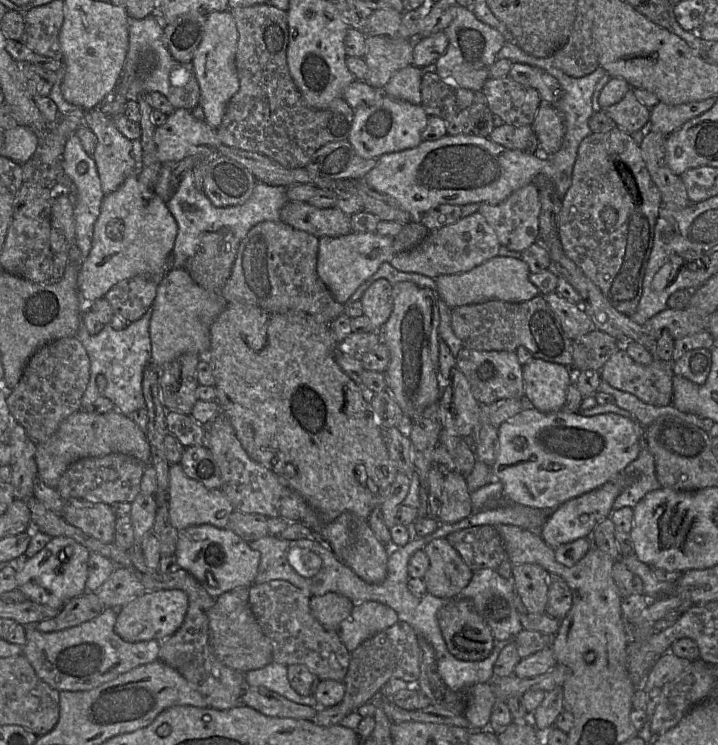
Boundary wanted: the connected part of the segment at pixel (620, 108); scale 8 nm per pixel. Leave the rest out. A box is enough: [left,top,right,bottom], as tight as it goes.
[601,89,651,145]

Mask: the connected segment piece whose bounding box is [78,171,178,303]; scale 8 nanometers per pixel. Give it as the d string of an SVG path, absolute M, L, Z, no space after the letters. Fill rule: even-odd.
M138 171L129 175L113 192L104 196L100 213L94 224L91 250L82 260L78 288L84 302L92 303L116 284L135 276L144 276L159 283L169 270L170 255L178 232L177 222L167 208L167 203L153 189L139 181Z

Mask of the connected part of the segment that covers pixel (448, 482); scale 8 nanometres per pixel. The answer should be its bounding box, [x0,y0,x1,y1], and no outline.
[437,471,473,524]

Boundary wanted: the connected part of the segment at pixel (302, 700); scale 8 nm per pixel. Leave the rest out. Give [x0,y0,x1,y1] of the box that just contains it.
[244,662,320,707]

